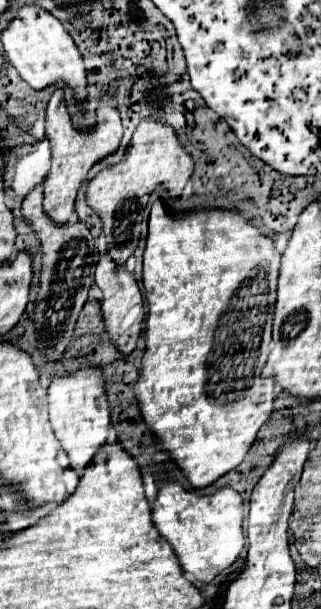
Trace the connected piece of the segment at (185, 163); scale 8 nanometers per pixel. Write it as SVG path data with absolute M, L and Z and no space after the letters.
M142 119L132 135L130 145L126 147L126 153L120 163L102 169L88 185L86 197L90 207L98 213L102 219L102 229L106 233L108 241L108 253L116 263L126 263L128 255L134 247L122 247L122 217L124 217L124 201L148 195L156 189L156 185L164 183L170 195L176 199L182 195L182 189L192 175L194 159L188 155L188 149L184 143L180 143L176 129L168 127L168 123L160 123L156 119Z

